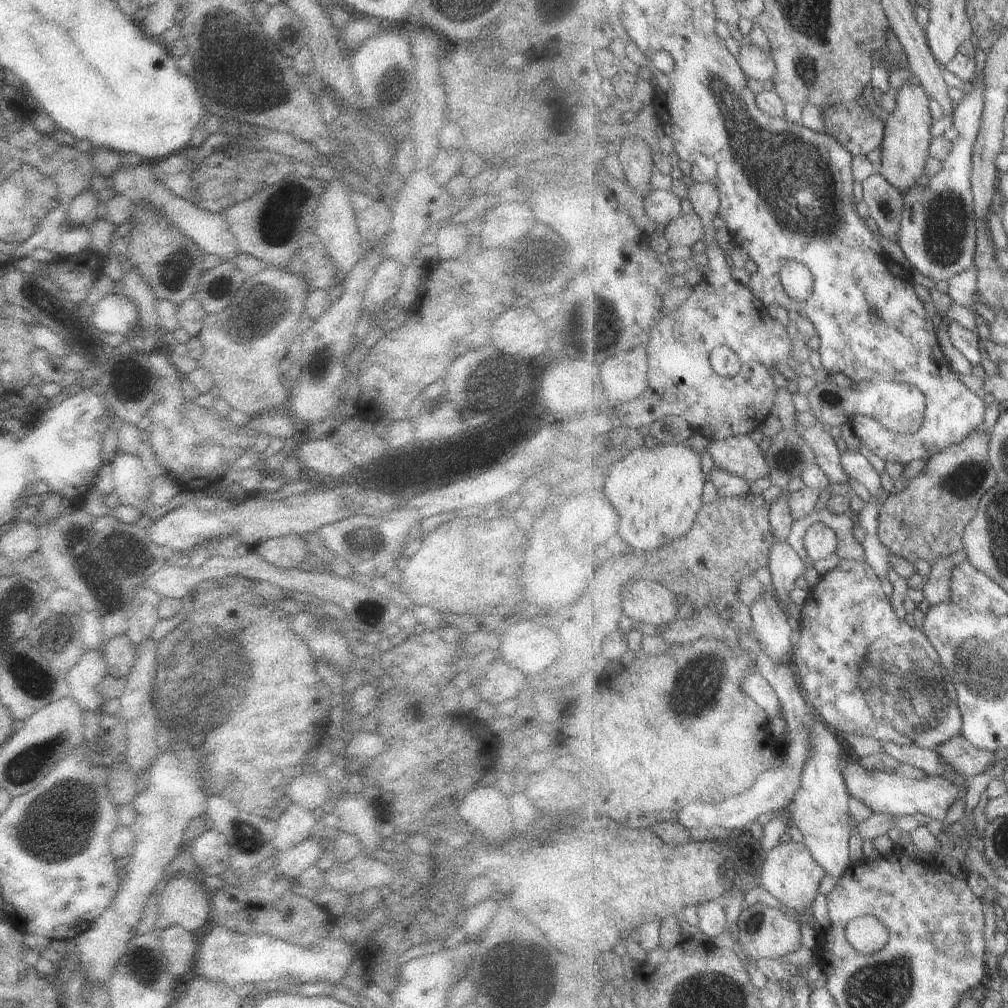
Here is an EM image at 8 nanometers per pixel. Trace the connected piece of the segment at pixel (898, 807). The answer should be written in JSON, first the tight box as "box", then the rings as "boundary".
{"box":[842,759,968,824],"boundary":[[[860,759],[846,760],[842,772],[844,772],[850,794],[870,806],[875,813],[900,816],[922,813],[944,824],[948,818],[948,810],[958,800],[962,800],[968,792],[968,786],[958,786],[956,782],[952,782],[950,778],[944,778],[944,776],[928,775],[923,780],[912,779],[896,771],[868,770],[859,762]]]}

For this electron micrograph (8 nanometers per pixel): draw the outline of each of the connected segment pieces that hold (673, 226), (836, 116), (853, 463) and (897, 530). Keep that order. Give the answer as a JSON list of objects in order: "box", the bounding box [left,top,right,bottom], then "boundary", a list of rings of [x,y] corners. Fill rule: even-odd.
[{"box":[666,212,707,246],"boundary":[[[684,212],[674,222],[667,225],[666,238],[672,245],[694,246],[707,235],[707,225],[696,212]]]},{"box":[824,100,886,156],"boundary":[[[857,100],[836,102],[824,111],[828,133],[843,143],[855,156],[870,154],[886,140],[884,117],[864,108]]]},{"box":[841,449,884,500],"boundary":[[[846,449],[841,453],[842,464],[849,476],[860,484],[865,485],[871,491],[874,498],[884,500],[884,488],[882,487],[882,475],[872,465],[872,462],[860,451]]]},{"box":[879,430,998,565],"boundary":[[[973,430],[968,438],[935,454],[924,470],[900,492],[892,492],[884,503],[880,515],[879,534],[892,553],[914,563],[925,560],[930,565],[938,558],[950,558],[954,552],[965,550],[965,533],[972,520],[978,516],[984,496],[998,484],[998,471],[990,460],[990,432]]]}]

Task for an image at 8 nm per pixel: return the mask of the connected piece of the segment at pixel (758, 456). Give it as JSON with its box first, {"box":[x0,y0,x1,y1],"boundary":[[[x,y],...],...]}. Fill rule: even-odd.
{"box":[706,433,770,482],"boundary":[[[751,433],[735,435],[730,440],[711,439],[706,451],[712,456],[716,468],[738,474],[748,482],[770,474],[767,452],[760,448]]]}

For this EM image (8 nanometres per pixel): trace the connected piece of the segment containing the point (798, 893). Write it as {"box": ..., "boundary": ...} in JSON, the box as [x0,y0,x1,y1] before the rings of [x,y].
{"box":[762,842,826,916],"boundary":[[[782,842],[778,844],[762,866],[762,884],[785,908],[804,916],[820,894],[820,884],[826,878],[824,866],[816,860],[806,842]]]}

